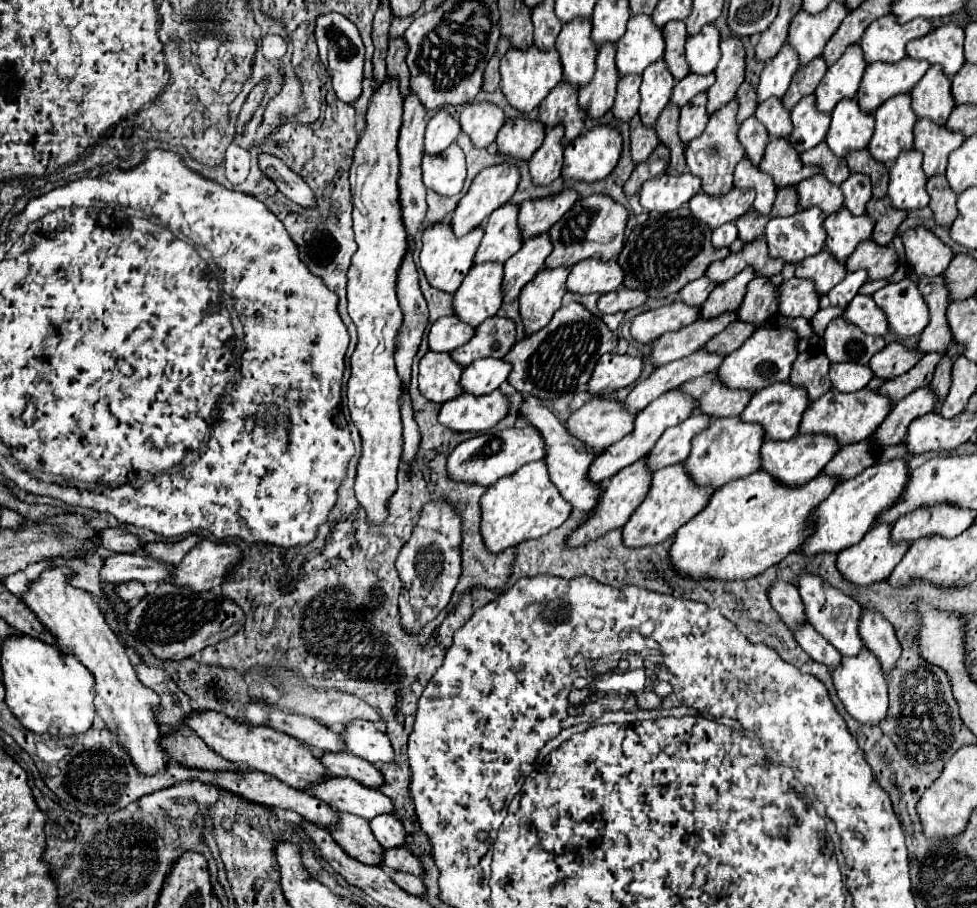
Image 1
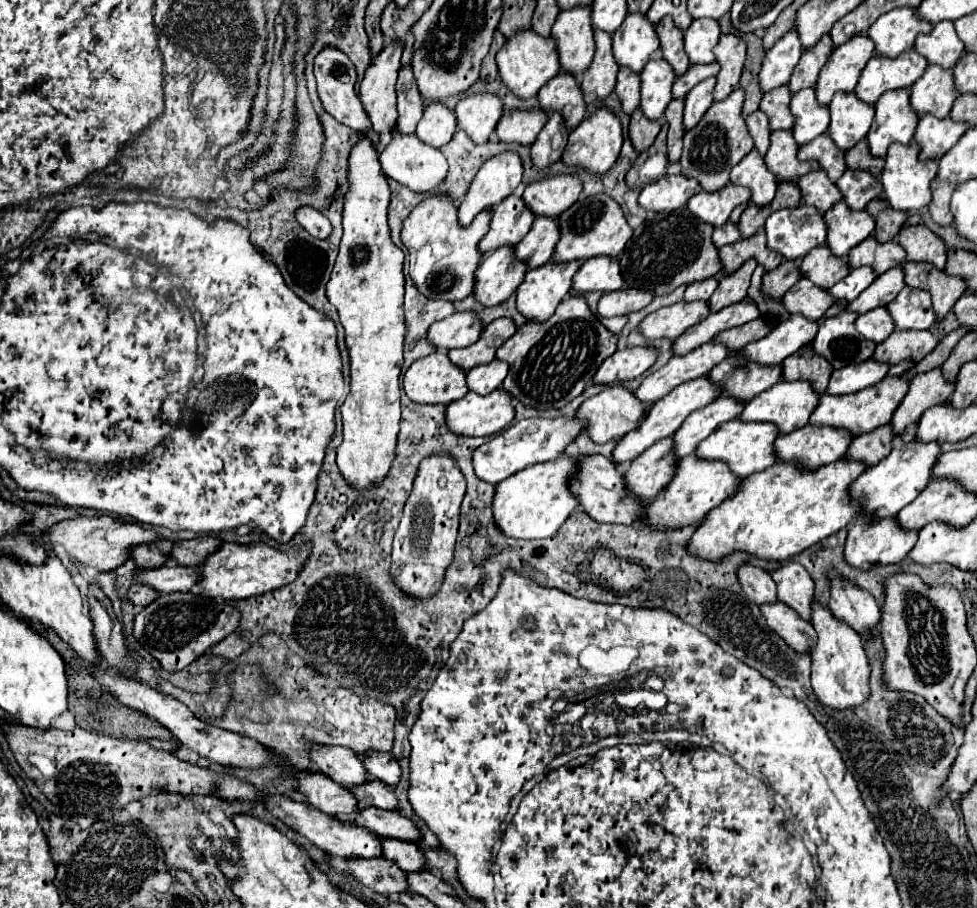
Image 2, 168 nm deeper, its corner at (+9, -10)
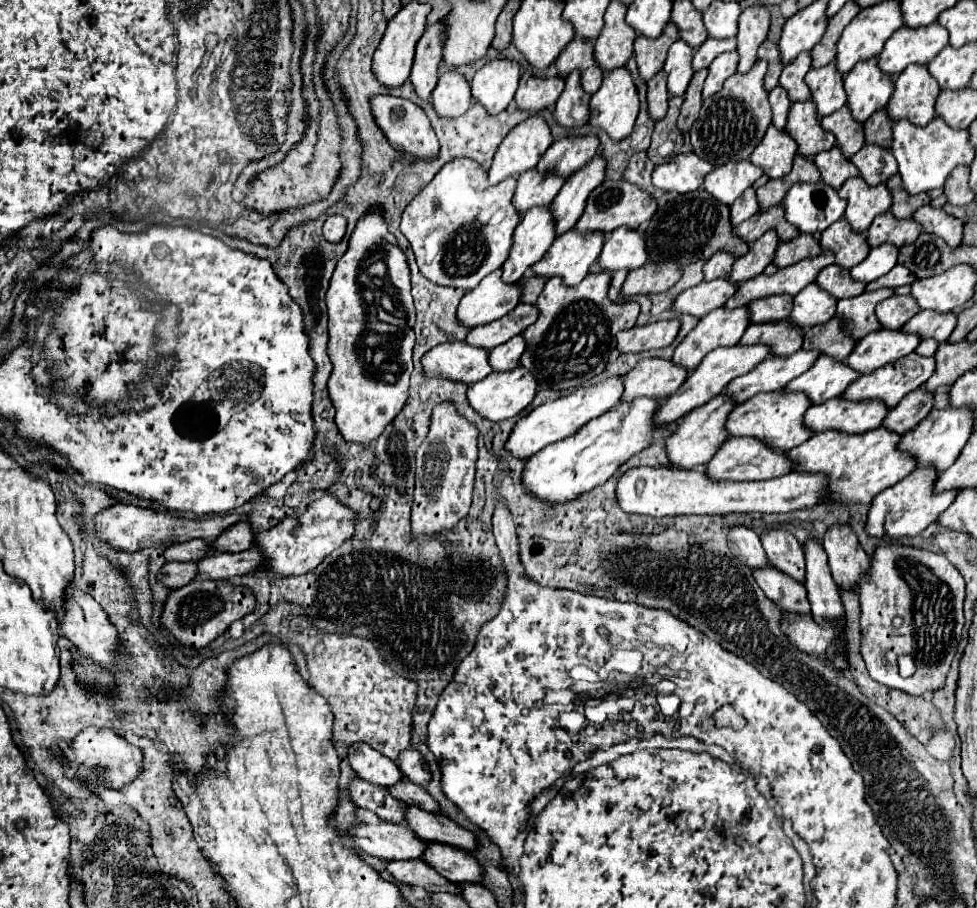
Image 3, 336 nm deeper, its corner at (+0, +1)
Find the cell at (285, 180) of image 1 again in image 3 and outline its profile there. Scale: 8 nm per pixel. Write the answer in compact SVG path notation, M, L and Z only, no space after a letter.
M333 214L325 220L323 224L323 236L329 240L329 242L339 242L343 236L345 236L345 218L339 216L339 214Z

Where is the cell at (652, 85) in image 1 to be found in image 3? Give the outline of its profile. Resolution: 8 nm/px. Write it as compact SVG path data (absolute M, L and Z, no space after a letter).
M677 40L669 48L669 56L663 64L663 72L667 74L667 92L669 96L683 96L687 90L687 84L693 76L691 68L693 48L689 48L683 40Z

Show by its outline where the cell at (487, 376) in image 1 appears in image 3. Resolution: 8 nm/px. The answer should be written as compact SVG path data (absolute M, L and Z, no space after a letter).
M513 336L509 342L493 348L489 352L489 364L493 372L509 372L519 366L519 358L525 350L525 340L523 336Z

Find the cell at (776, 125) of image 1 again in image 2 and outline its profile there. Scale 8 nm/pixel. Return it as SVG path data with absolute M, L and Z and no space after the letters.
M788 85L776 87L776 91L764 93L760 109L768 115L772 131L792 129L794 119L792 119L792 113L790 113L790 99L792 99L792 93L790 93Z

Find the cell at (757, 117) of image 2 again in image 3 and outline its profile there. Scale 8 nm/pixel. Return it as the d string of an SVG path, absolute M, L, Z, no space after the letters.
M781 86L773 88L769 92L769 104L771 104L771 110L773 110L773 126L777 130L783 130L787 114L789 114L789 106L791 106L791 102L787 98L787 92L781 90Z

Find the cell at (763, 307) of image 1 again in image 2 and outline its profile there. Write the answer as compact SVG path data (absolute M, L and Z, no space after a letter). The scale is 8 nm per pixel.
M784 259L784 263L780 267L776 267L776 271L766 271L764 273L764 279L762 279L762 291L766 295L772 295L776 299L784 297L784 293L800 279L800 263L798 261L792 261L788 263Z

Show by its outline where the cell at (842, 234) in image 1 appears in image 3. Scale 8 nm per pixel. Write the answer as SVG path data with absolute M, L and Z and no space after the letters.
M861 176L847 180L839 188L839 196L847 200L845 220L851 224L853 232L865 232L875 216L885 214L891 208L891 196L885 184L867 186Z

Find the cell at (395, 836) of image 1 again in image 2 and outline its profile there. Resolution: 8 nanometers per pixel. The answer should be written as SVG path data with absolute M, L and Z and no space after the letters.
M382 839L382 851L384 857L398 863L402 871L426 871L424 853L414 843L400 839Z

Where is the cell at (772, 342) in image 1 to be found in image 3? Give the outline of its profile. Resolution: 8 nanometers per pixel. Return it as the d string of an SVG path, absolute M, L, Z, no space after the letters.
M809 284L795 296L795 306L787 322L799 330L805 330L805 326L825 324L833 318L835 304L837 300L833 296L817 288L817 284Z

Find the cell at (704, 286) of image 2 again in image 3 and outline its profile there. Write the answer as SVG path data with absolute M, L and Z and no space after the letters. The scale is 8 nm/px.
M717 252L717 256L711 256L705 266L703 266L703 274L705 274L705 280L711 282L715 278L727 278L729 272L731 272L731 266L733 266L735 258L729 256L729 254L723 254L723 252Z

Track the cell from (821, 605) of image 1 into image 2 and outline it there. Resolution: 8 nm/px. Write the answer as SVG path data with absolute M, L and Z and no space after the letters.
M792 561L774 571L770 571L776 587L778 599L792 607L802 619L810 621L810 601L814 597L814 581L810 579L808 571Z

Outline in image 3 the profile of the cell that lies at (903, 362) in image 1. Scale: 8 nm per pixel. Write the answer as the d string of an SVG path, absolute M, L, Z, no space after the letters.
M921 310L901 330L905 334L915 334L921 340L933 338L937 342L943 342L943 340L949 338L955 324L957 324L957 316L951 314L951 312L947 316L941 316L933 310Z

